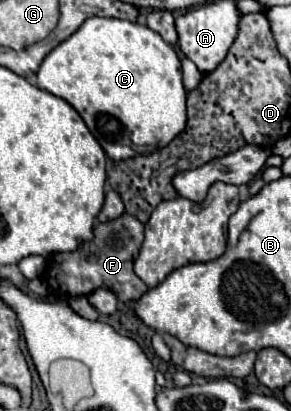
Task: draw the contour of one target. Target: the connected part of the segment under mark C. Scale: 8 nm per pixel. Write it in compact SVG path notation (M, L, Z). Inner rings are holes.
M87 18L75 34L45 56L37 86L67 100L115 162L131 158L133 144L167 146L187 122L179 56L151 28L129 20Z

